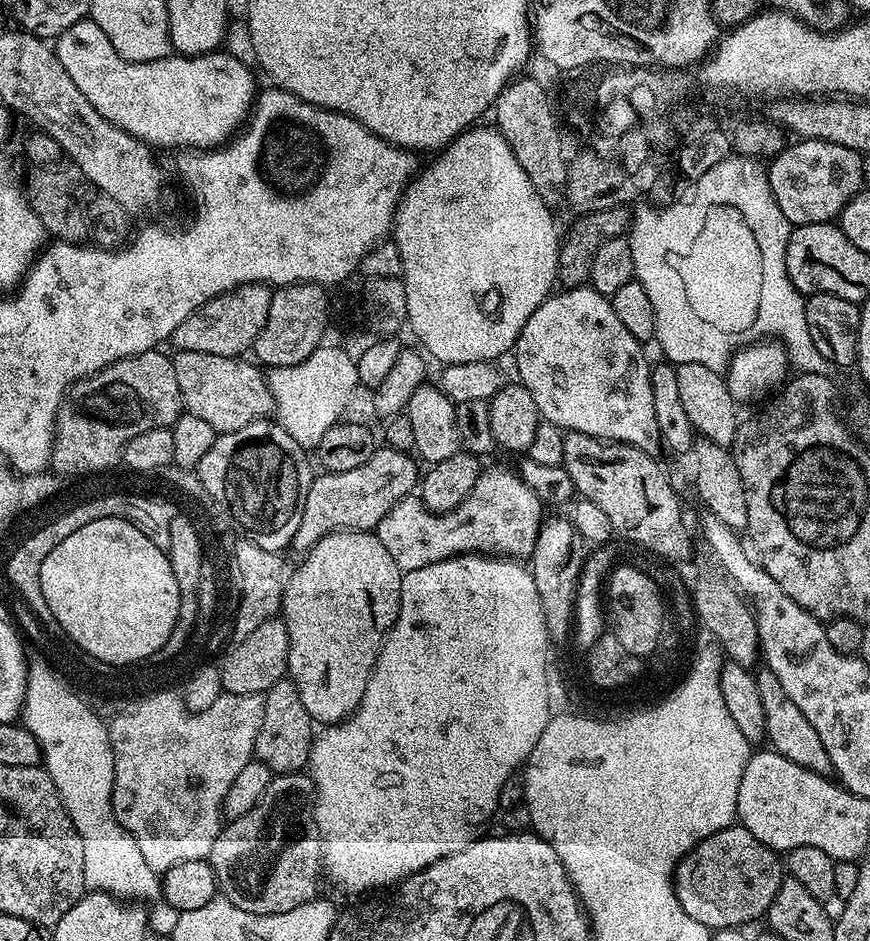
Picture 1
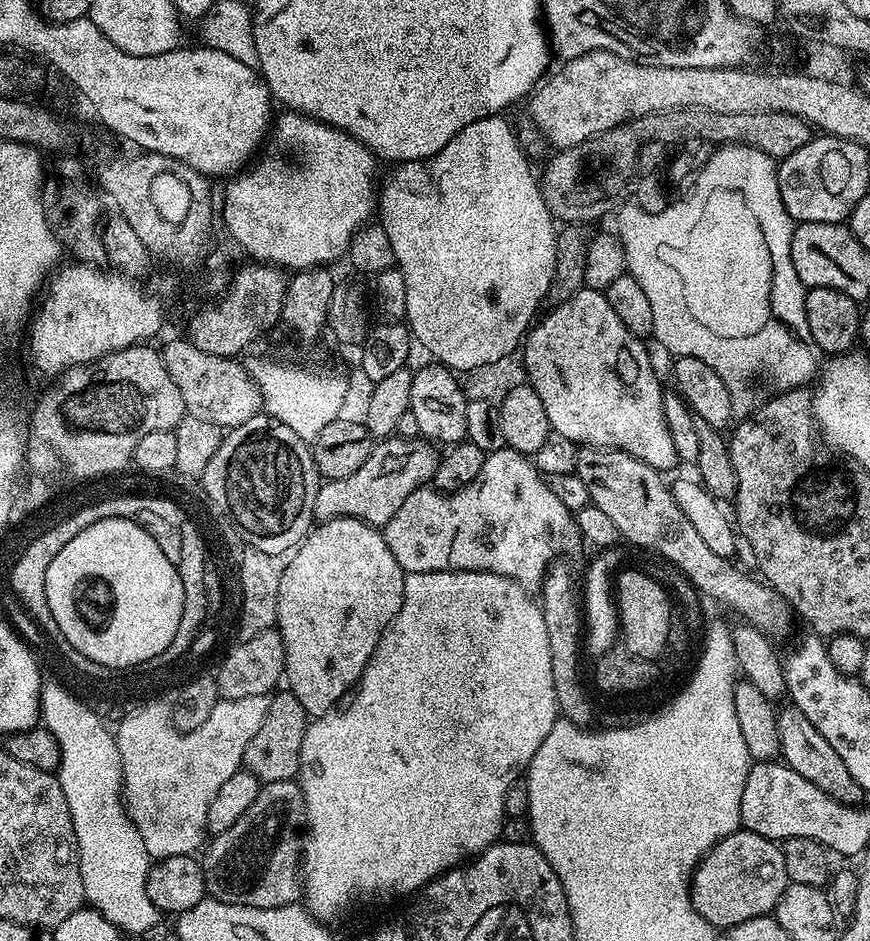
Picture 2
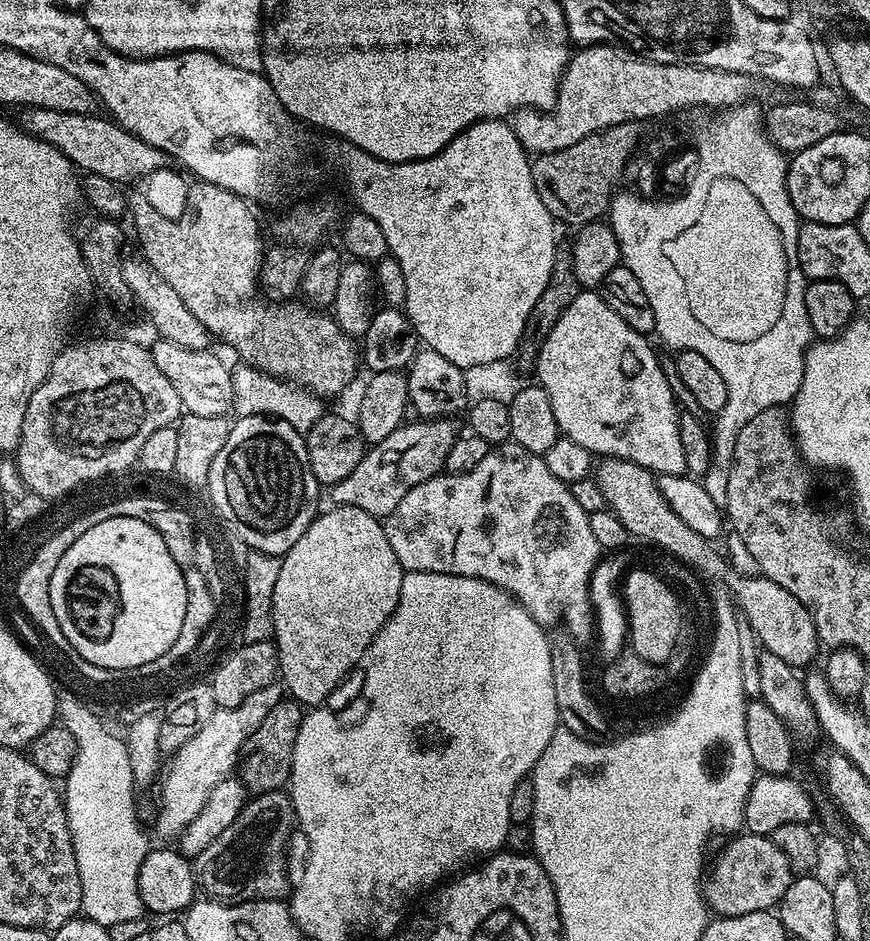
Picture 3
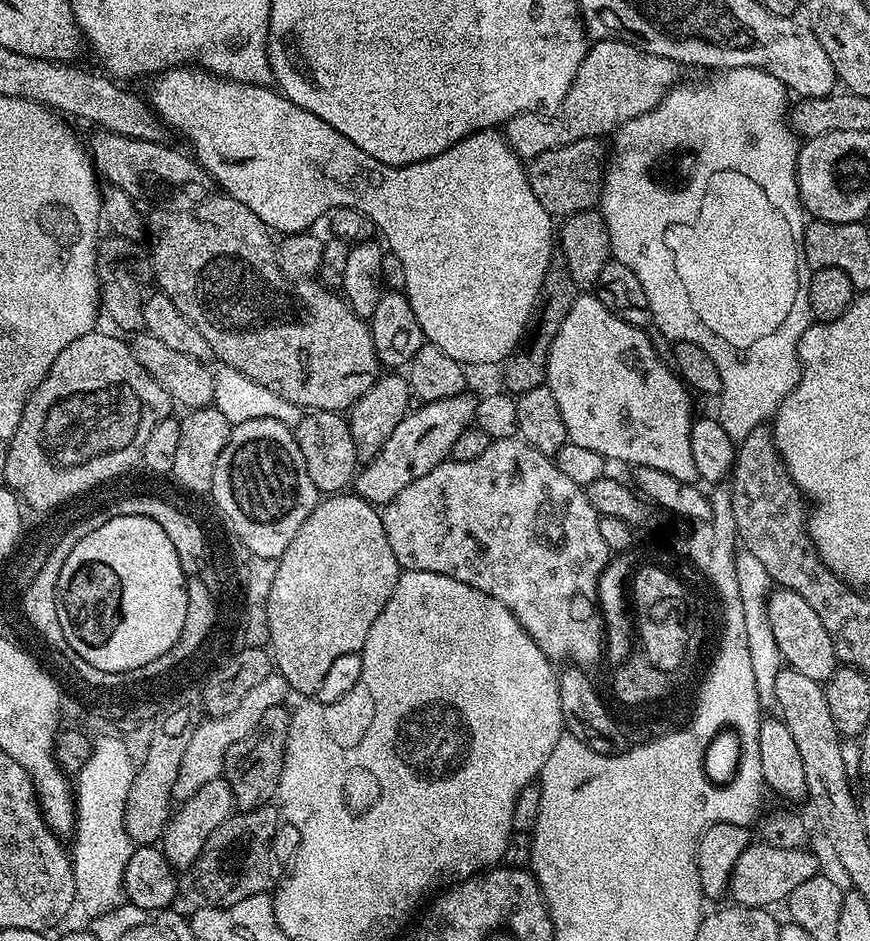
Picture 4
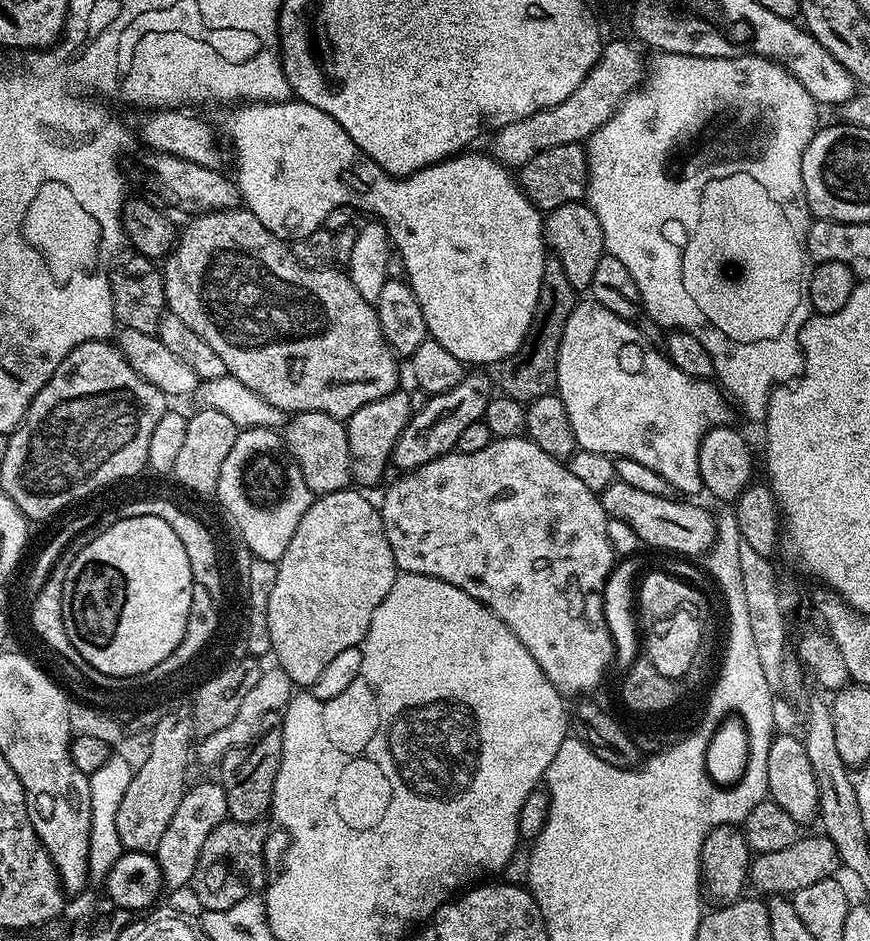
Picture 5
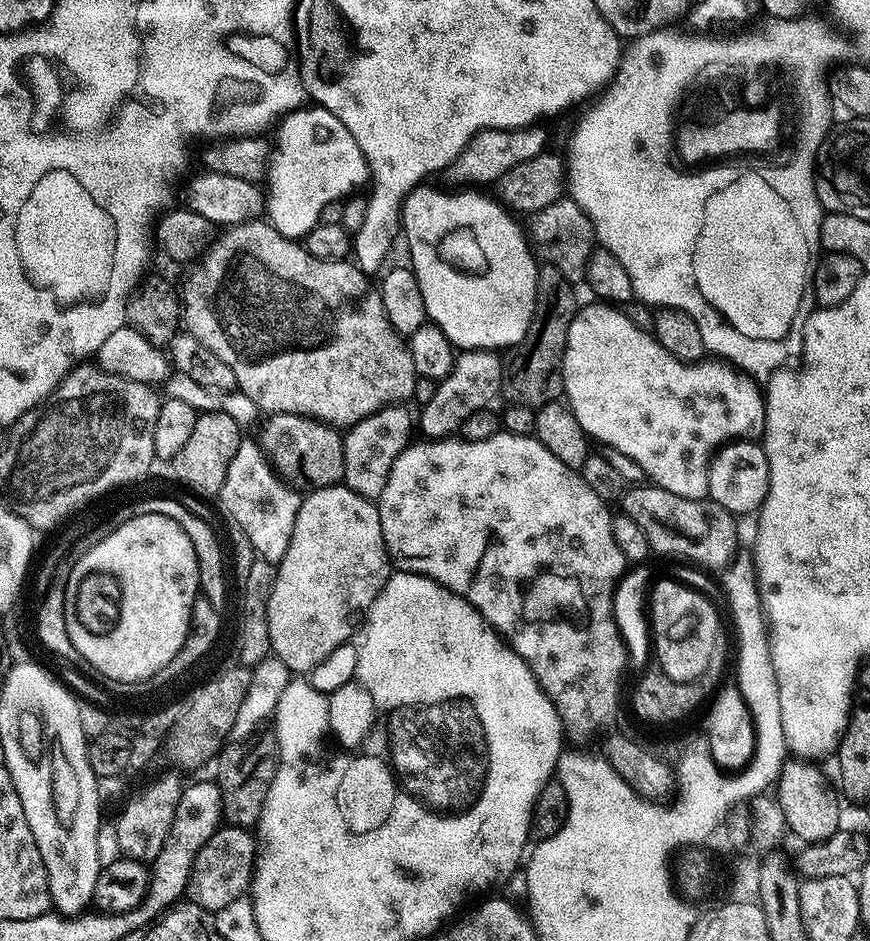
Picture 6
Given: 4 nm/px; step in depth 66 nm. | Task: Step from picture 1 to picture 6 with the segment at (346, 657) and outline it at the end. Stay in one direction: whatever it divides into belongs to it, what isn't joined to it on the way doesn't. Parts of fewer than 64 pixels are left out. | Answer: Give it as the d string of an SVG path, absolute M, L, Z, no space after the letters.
M343 483L332 484L328 488L314 488L300 501L298 518L294 518L294 534L290 534L290 546L286 554L281 558L276 570L276 581L272 587L272 593L268 599L268 629L270 630L270 642L272 643L271 655L278 657L293 674L308 674L311 668L316 668L331 652L336 652L352 636L352 619L356 615L367 613L369 606L378 598L382 586L386 586L388 577L394 571L394 565L388 558L386 542L382 538L382 522L380 521L380 509L365 496L359 496L354 490L344 487Z

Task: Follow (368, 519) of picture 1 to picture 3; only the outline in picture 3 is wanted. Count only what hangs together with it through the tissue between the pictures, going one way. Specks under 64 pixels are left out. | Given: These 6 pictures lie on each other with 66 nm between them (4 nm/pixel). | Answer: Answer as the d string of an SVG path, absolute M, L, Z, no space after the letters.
M421 418L412 423L403 423L390 438L382 438L382 442L371 445L365 451L362 462L350 470L342 482L331 485L333 505L354 506L358 510L366 510L366 514L377 518L387 518L422 482L441 475L445 471L446 454L450 454L450 446L454 446L458 429L457 421L452 418Z

